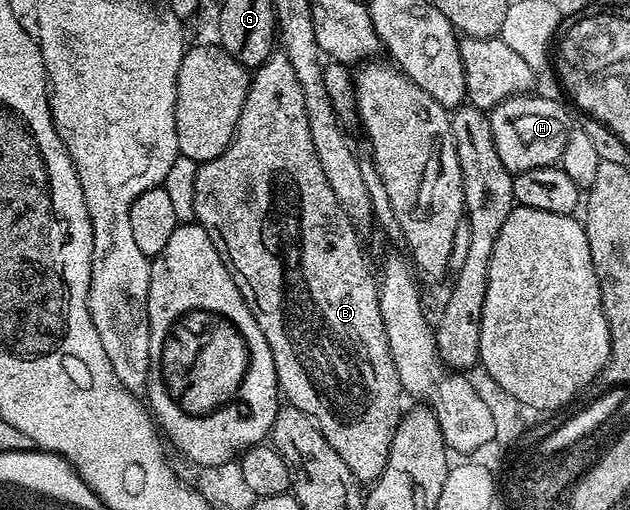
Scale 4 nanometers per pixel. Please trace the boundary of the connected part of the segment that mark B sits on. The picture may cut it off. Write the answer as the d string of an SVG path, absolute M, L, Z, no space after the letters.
M282 50L272 52L271 57L262 66L250 73L245 106L241 106L241 118L237 118L235 136L231 139L230 146L217 158L202 161L198 165L193 206L194 219L209 234L217 254L221 254L221 262L225 262L225 270L229 270L257 326L261 326L261 334L265 334L265 342L269 342L282 399L290 407L301 410L308 418L314 420L321 434L325 434L325 438L333 446L333 450L337 450L337 454L345 458L345 466L349 466L356 480L375 481L381 470L385 470L385 462L389 458L389 446L393 442L395 427L399 424L401 415L401 407L399 408L401 389L379 309L377 272L376 269L371 269L367 252L359 241L362 240L360 233L351 225L351 220L345 214L341 202L337 202L337 194L333 194L333 186L329 186L329 178L325 178L325 170L321 168L321 158L317 156L317 149L313 146L313 134L309 132L305 94L301 94L301 82L297 82L297 74L293 71L293 65L289 62L286 52Z

